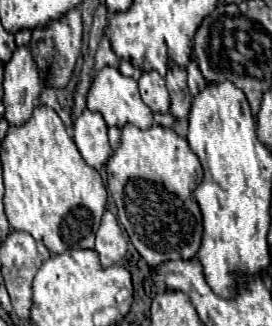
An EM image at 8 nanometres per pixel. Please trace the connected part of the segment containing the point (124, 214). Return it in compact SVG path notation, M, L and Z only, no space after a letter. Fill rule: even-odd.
M134 124L122 128L120 146L106 162L106 186L116 202L118 220L126 228L130 242L150 266L196 256L202 238L202 218L194 188L200 180L202 164L198 156L190 150L188 140L172 128L158 124L146 130Z

